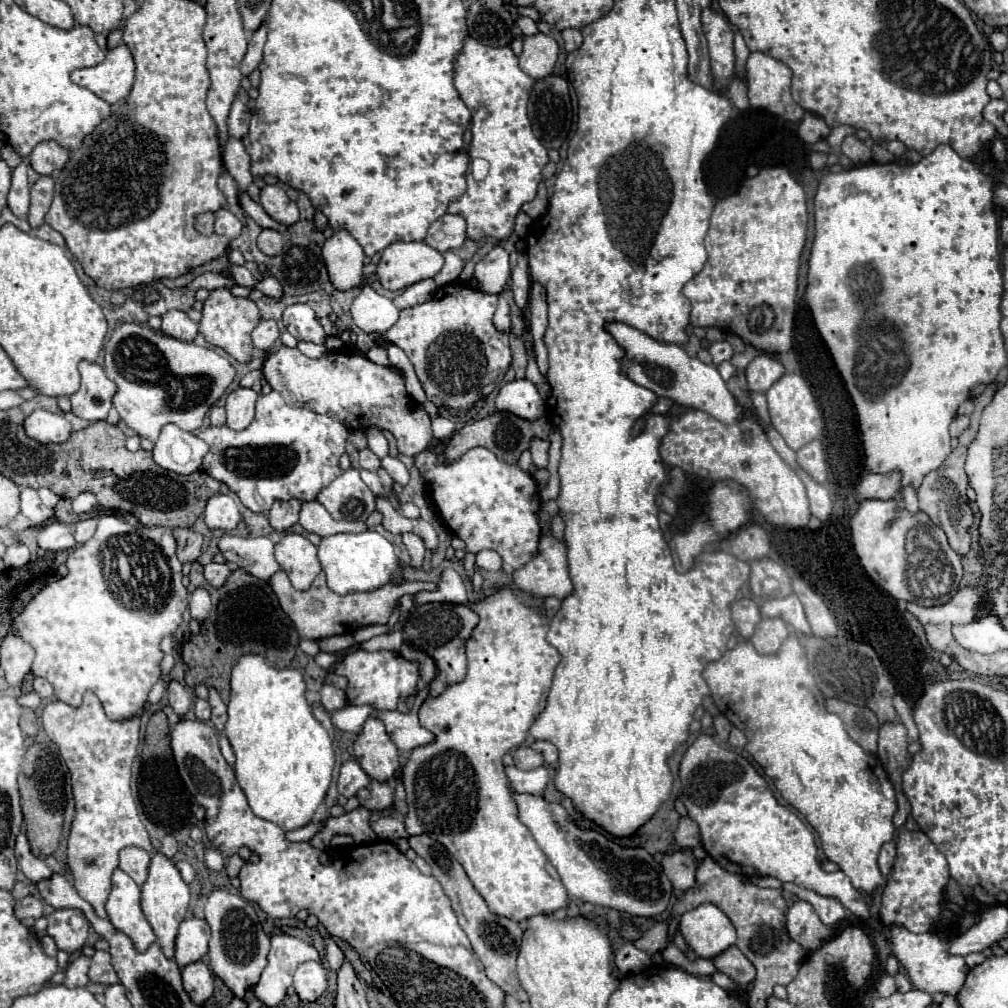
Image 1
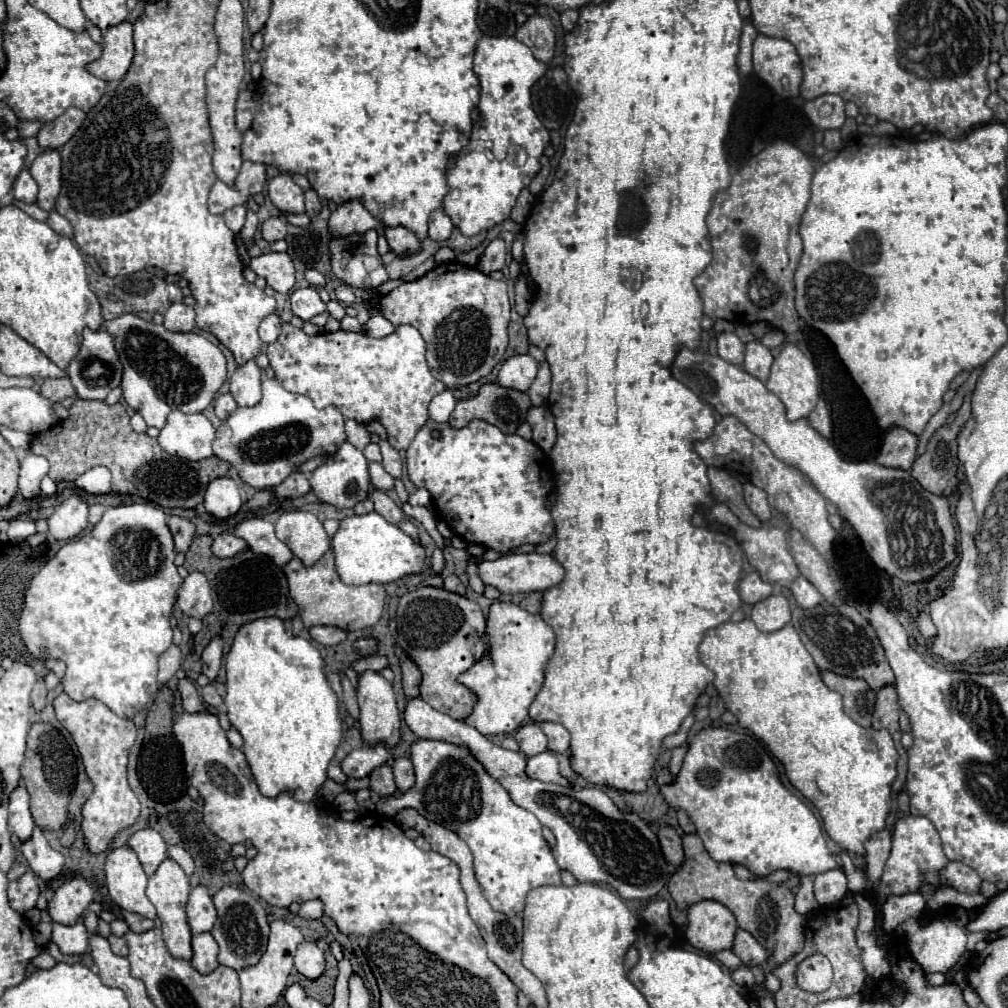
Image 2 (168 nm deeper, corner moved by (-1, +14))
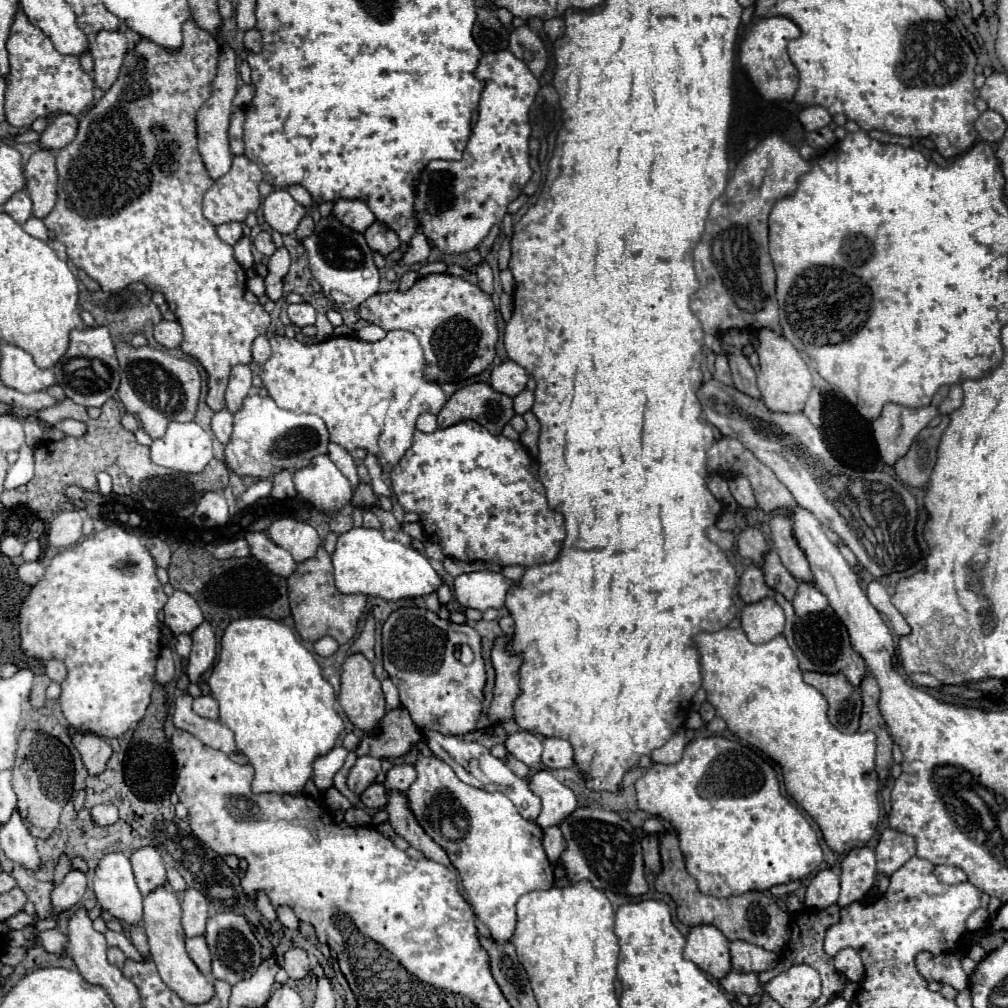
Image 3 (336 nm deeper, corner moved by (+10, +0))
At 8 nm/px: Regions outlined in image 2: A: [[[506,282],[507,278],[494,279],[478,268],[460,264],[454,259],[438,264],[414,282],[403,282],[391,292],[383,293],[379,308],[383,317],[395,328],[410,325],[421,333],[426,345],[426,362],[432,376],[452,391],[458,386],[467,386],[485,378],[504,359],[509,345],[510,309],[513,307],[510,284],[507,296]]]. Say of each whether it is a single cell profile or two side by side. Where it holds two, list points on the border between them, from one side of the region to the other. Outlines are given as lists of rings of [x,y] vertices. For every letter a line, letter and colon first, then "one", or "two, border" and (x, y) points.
A: one

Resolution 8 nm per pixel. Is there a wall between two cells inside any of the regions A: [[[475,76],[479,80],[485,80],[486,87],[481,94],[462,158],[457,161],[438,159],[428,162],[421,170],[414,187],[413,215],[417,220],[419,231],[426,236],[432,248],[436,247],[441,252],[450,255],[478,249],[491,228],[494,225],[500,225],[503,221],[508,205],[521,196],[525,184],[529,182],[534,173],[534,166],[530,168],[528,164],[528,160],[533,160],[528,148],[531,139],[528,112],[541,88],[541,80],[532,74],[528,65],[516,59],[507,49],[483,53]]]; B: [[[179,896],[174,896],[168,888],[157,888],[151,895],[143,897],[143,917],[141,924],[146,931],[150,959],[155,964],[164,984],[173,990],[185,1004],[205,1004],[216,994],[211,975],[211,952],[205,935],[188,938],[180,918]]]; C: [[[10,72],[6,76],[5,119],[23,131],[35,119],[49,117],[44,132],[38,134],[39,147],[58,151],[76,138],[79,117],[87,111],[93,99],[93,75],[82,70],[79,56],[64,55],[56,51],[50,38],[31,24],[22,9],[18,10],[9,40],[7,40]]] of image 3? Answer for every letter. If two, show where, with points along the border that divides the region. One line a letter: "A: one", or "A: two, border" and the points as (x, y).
A: one
B: two, border (186, 936), (184, 939), (184, 949), (187, 955), (205, 975), (211, 978)
C: two, border (78, 117), (73, 113), (61, 112), (50, 118)

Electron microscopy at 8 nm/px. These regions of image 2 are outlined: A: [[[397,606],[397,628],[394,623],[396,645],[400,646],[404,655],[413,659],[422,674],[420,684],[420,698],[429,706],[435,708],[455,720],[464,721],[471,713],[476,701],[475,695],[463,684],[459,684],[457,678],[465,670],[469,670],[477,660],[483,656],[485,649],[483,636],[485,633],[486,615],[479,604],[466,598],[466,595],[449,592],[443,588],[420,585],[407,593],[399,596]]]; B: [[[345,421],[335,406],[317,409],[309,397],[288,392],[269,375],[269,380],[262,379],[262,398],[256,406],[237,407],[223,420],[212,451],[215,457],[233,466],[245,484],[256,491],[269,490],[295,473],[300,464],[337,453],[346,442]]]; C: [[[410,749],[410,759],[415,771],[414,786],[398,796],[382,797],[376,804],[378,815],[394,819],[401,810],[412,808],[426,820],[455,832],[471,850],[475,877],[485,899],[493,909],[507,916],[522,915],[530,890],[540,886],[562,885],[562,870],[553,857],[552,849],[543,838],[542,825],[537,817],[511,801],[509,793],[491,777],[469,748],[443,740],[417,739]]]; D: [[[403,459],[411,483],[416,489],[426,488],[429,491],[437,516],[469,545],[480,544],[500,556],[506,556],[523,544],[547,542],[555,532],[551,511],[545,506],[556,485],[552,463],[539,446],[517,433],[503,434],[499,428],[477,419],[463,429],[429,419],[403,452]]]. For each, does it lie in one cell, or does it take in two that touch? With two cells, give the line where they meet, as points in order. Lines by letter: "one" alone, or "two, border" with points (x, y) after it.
A: one
B: one
C: one
D: one

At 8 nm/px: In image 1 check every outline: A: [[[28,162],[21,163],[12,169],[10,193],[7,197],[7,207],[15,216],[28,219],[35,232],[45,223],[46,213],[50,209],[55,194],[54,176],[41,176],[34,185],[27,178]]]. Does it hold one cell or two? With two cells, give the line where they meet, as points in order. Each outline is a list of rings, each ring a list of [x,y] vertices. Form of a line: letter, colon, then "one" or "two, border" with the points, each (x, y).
A: two, border (31, 185), (28, 191), (30, 201), (26, 214), (27, 218)

